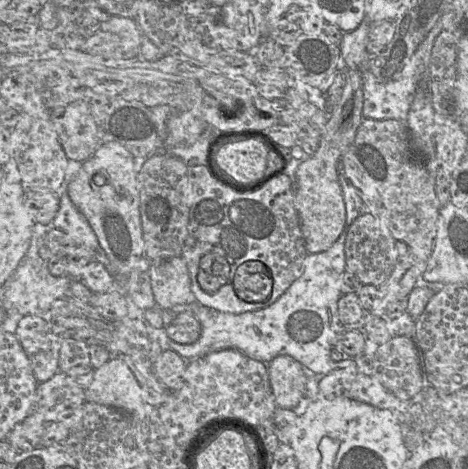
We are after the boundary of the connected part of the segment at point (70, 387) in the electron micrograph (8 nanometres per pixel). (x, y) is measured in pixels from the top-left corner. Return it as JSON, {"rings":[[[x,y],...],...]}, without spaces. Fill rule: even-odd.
{"rings":[[[58,372],[49,380],[38,382],[33,410],[41,412],[46,421],[56,421],[74,413],[86,401],[85,388],[76,378]]]}

